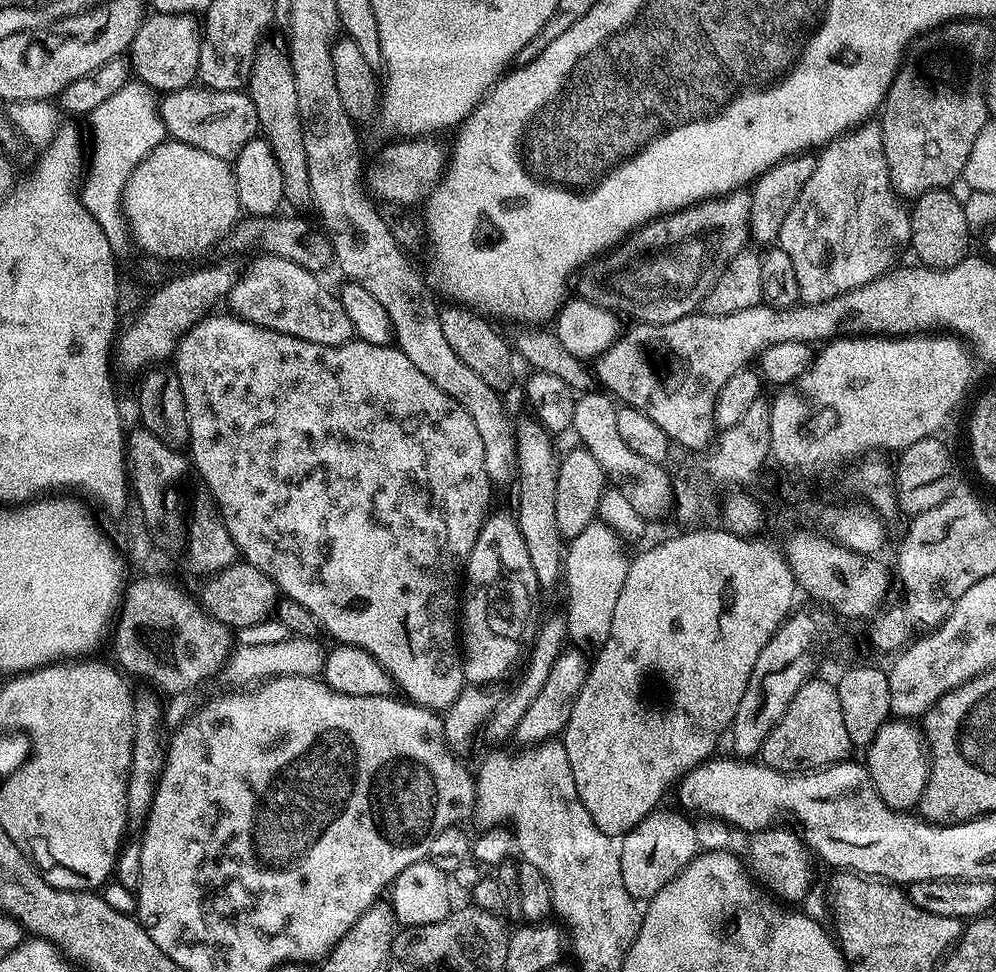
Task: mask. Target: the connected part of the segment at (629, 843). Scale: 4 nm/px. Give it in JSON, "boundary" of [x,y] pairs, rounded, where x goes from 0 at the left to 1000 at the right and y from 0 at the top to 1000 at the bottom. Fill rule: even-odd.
{"boundary":[[[660,833],[628,856],[622,869],[624,907],[641,928],[650,928],[679,902],[701,880],[699,849],[690,838]]]}

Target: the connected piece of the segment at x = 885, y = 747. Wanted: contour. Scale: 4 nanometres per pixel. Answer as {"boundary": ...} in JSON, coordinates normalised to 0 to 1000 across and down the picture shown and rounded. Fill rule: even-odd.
{"boundary":[[[908,739],[893,740],[880,752],[878,763],[869,771],[869,789],[876,802],[876,810],[890,829],[901,833],[916,833],[921,830],[932,803],[934,774],[929,758],[919,744]]]}

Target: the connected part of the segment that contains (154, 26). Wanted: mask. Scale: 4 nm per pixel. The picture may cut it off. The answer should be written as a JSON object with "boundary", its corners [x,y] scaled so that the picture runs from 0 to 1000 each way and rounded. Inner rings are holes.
{"boundary":[[[171,12],[153,14],[146,20],[139,31],[139,35],[135,35],[131,50],[131,70],[140,85],[148,86],[150,92],[164,97],[166,95],[178,95],[180,91],[188,91],[198,81],[197,73],[199,72],[203,33],[198,22],[196,25],[193,21],[196,20],[192,15]]]}

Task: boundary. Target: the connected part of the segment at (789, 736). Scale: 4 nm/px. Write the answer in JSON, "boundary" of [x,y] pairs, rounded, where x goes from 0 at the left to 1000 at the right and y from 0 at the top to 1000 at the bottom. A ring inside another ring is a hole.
{"boundary":[[[816,698],[797,714],[789,735],[773,751],[761,778],[771,790],[788,796],[804,792],[822,792],[833,786],[850,783],[857,771],[853,755],[849,755],[849,742],[845,739],[845,722],[841,722],[838,703]]]}

